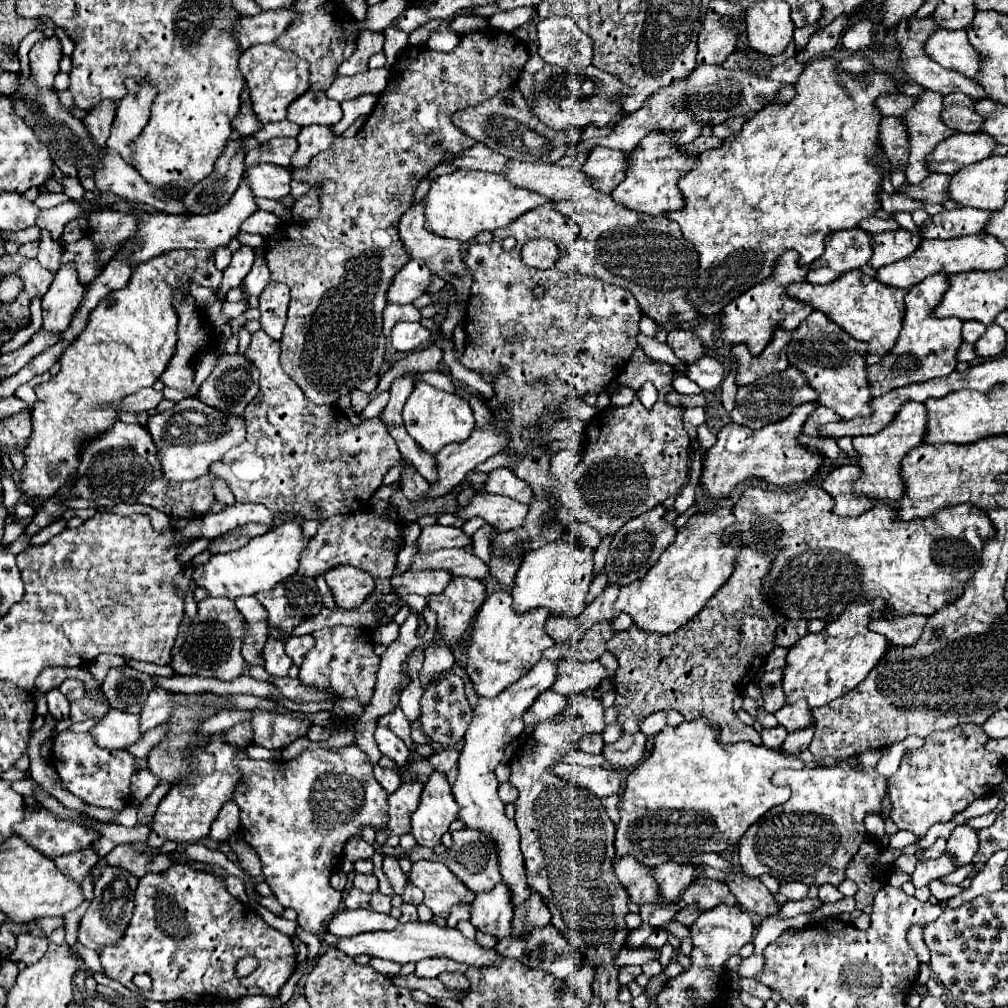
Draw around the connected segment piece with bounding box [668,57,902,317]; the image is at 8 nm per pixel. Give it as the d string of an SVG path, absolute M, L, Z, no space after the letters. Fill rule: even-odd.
M834 57L810 61L794 85L796 97L786 103L772 101L766 109L760 109L744 123L734 141L728 137L722 147L702 153L700 163L678 181L686 207L668 217L682 227L682 235L698 249L700 273L690 297L702 317L718 315L734 297L764 281L784 251L798 251L798 263L808 265L820 257L830 233L854 229L882 207L880 189L890 165L878 141L882 113L876 107L876 99L880 95L900 95L902 91L890 73L852 75L838 65L840 61ZM872 159L878 159L880 165L874 165Z

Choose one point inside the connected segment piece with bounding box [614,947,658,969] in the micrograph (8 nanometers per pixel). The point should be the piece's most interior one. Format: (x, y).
(628, 956)

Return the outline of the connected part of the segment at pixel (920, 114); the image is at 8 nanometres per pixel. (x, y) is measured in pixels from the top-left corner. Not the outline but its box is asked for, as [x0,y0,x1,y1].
[904,91,956,185]

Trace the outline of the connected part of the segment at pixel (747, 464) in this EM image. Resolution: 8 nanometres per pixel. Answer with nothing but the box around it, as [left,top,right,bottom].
[702,401,824,497]

